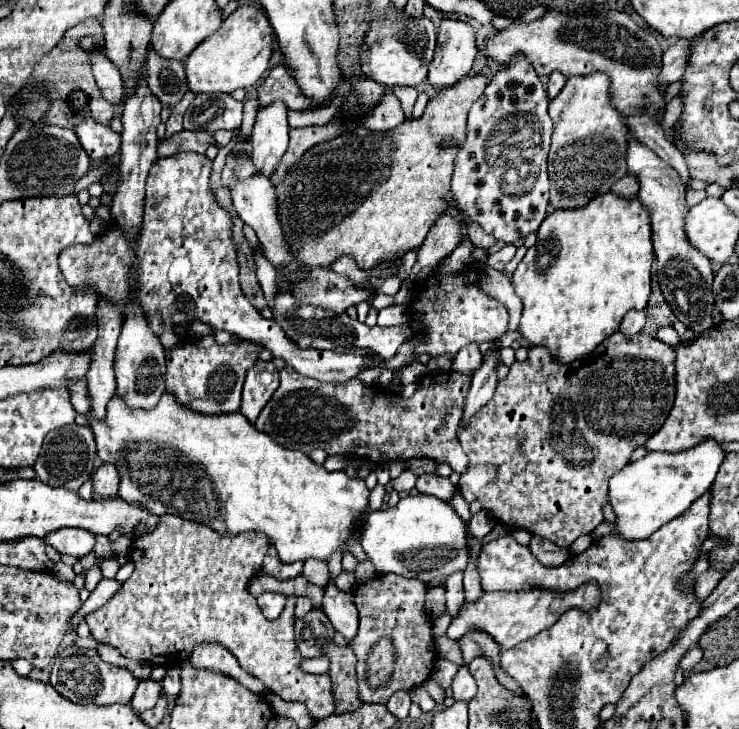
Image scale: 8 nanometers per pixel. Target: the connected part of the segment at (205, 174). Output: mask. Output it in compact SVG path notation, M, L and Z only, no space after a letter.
M178 153L172 157L158 157L150 169L146 181L146 199L144 199L144 219L138 235L128 239L124 231L114 223L112 229L96 237L92 245L72 245L60 253L60 271L66 277L68 285L74 287L92 287L96 297L112 297L120 311L124 313L130 301L138 301L144 309L148 327L160 337L164 331L176 331L178 327L190 329L194 321L202 321L214 329L228 331L238 335L244 341L252 341L272 351L274 357L284 359L292 369L302 375L320 379L320 381L344 381L356 377L360 369L370 367L374 359L364 361L366 351L354 353L334 353L334 351L316 351L300 349L290 337L284 335L284 329L276 319L264 319L258 309L250 305L240 287L240 265L238 249L232 239L232 215L216 201L214 191L210 189L212 161L206 155L198 153Z

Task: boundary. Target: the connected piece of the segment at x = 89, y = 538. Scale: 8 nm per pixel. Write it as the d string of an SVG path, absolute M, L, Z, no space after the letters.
M56 529L44 537L44 543L54 547L58 553L82 557L92 551L94 535L84 529Z

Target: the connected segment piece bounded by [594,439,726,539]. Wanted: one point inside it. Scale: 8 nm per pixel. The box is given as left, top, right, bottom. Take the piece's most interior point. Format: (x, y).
(646, 494)

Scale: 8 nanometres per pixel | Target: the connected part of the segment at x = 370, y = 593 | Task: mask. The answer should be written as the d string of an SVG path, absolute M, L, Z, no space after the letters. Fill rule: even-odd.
M394 573L374 577L356 587L354 603L360 613L360 629L352 641L352 649L358 657L358 695L364 703L386 703L396 691L410 691L428 679L436 659L436 645L432 639L432 621L424 609L424 595L426 585L422 581L398 577ZM382 637L392 639L394 671L384 689L372 689L366 681L366 661L372 653L372 647L376 647L376 641Z

